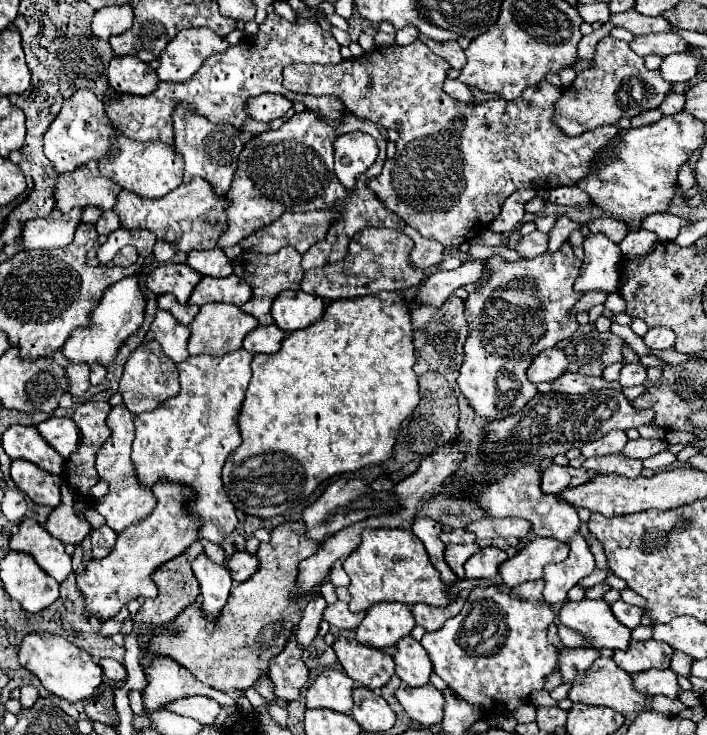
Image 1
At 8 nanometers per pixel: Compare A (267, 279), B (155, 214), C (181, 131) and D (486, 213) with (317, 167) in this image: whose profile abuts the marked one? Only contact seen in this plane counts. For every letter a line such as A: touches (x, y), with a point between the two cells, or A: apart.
A: touches (300, 264)
B: touches (226, 220)
C: touches (235, 169)
D: touches (397, 215)

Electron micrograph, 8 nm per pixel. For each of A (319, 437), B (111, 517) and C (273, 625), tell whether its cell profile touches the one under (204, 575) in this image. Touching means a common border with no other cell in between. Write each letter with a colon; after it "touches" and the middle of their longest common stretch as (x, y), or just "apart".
A: apart
B: apart
C: touches (221, 610)

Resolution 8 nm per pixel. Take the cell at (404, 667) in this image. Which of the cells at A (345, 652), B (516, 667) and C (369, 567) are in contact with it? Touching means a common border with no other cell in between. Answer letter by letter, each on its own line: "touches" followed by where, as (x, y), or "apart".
A: touches (394, 665)
B: touches (428, 654)
C: apart

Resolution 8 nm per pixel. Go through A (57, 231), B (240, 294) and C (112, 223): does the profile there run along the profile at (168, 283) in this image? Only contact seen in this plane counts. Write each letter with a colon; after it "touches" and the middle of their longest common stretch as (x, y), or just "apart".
A: apart
B: touches (193, 289)
C: apart

